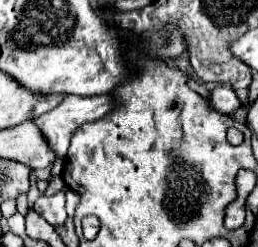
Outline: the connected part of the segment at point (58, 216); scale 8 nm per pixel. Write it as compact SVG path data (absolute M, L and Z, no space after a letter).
M63 189L61 193L57 193L57 195L53 195L53 197L41 195L41 197L35 201L35 211L37 211L47 223L51 223L53 227L63 225L63 221L67 219L67 213L65 213L65 191L67 191L67 189Z

